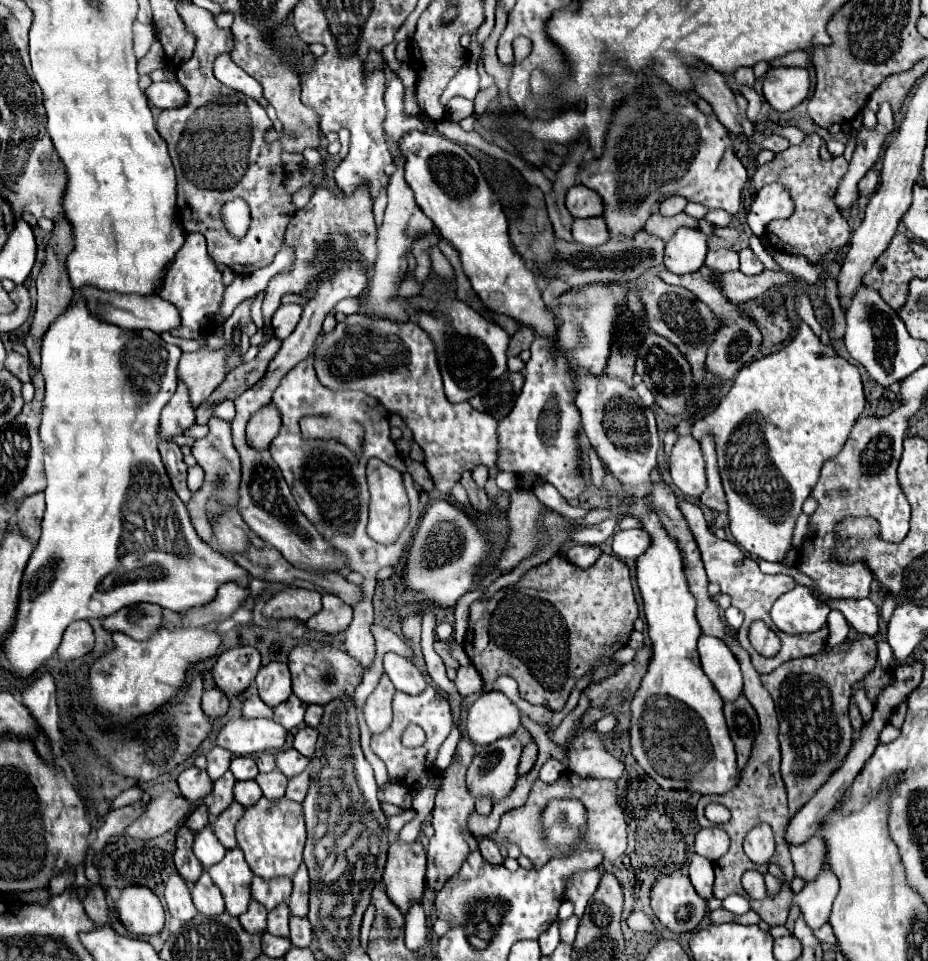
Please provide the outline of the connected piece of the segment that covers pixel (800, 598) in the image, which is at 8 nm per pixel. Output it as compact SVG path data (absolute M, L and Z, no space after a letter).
M794 588L792 594L784 594L773 604L770 611L776 628L788 634L816 632L826 624L830 608L822 604L812 590Z

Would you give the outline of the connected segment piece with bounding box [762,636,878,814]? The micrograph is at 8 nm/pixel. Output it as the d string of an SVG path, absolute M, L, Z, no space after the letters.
M864 636L862 640L828 648L816 656L788 660L762 676L764 688L776 702L780 720L782 780L788 790L790 814L796 814L846 758L852 746L852 726L848 720L850 688L874 668L876 656L876 642Z

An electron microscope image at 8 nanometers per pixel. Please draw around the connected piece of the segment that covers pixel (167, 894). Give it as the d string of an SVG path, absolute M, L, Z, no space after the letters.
M172 874L166 882L166 890L164 890L164 898L166 898L166 908L172 916L180 918L182 922L192 920L198 912L196 906L192 904L192 896L190 896L190 888L188 884L182 880L180 874Z

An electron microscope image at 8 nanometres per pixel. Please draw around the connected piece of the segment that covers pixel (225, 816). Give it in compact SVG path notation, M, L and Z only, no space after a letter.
M232 802L232 804L214 820L212 830L214 830L216 838L222 842L222 846L224 846L226 850L232 850L232 848L238 846L238 844L236 844L236 836L234 836L234 826L236 826L236 822L242 818L242 814L244 814L244 808L242 808L238 802Z

